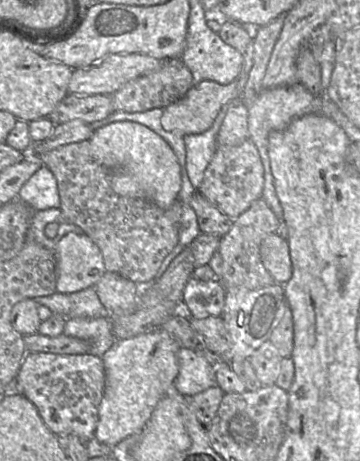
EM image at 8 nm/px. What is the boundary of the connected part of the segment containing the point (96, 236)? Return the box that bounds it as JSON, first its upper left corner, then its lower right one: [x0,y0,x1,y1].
[37,142,182,283]

